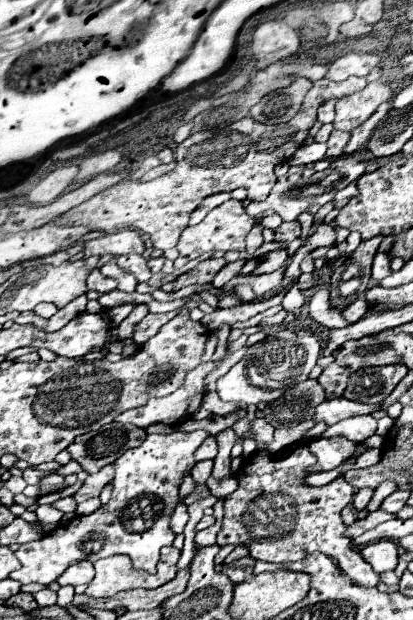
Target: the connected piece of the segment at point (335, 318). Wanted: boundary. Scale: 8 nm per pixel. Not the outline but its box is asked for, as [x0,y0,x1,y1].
[309,286,349,328]

